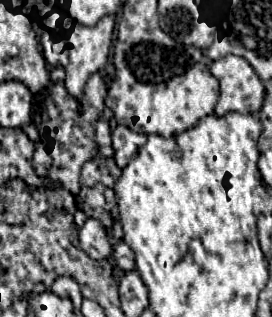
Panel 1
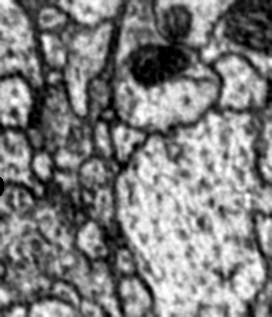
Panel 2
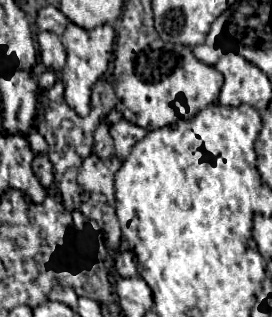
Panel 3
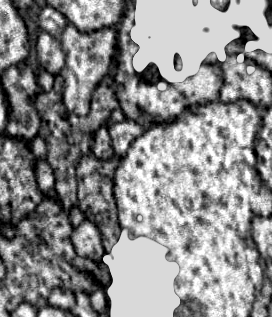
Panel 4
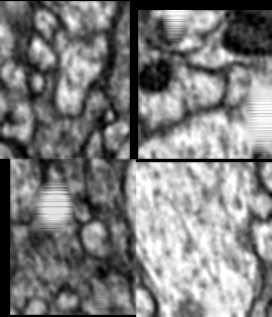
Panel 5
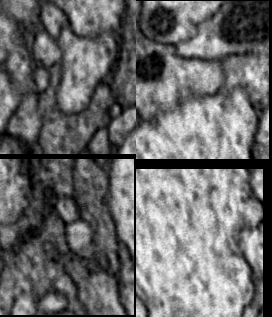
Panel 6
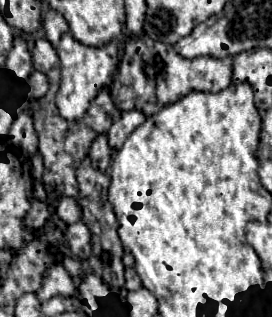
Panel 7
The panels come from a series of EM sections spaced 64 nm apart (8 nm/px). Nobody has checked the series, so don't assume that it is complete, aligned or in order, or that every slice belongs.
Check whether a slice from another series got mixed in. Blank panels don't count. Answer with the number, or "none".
none

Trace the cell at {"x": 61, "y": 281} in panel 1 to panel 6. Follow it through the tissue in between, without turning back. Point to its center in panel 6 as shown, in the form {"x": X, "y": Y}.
{"x": 52, "y": 303}

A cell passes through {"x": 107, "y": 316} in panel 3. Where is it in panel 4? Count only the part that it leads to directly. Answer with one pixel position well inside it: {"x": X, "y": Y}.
{"x": 97, "y": 299}

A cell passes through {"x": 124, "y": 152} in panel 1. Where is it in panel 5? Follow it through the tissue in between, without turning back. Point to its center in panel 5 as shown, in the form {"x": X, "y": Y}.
{"x": 114, "y": 134}

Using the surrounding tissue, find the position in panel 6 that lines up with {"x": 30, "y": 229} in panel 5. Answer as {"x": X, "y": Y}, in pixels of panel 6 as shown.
{"x": 17, "y": 229}

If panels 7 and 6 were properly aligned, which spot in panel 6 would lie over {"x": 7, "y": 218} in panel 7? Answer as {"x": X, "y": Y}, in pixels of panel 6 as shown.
{"x": 4, "y": 216}

